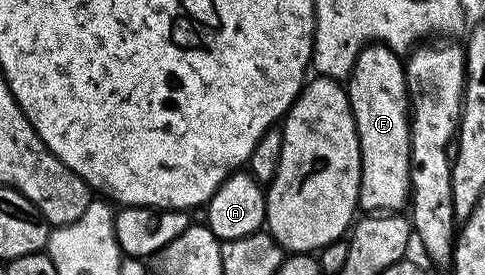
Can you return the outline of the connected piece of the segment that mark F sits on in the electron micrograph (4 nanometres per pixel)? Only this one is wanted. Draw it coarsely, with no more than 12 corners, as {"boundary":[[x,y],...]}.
{"boundary":[[370,44],[347,79],[361,149],[357,205],[411,198],[402,55]]}

